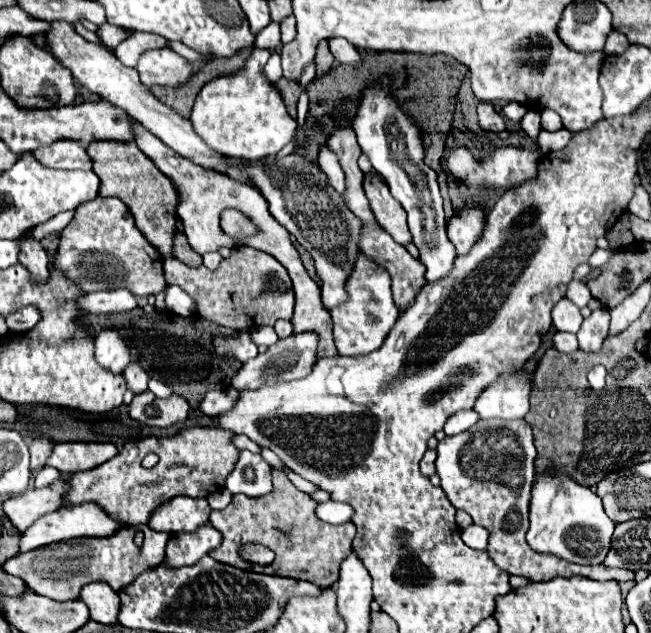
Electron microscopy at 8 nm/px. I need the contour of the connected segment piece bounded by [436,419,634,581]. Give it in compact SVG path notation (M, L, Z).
M524 419L478 421L474 427L470 427L470 431L440 441L436 451L436 471L440 477L440 487L456 509L466 511L476 525L488 529L490 537L486 553L502 571L510 575L522 575L532 581L550 581L554 577L572 575L586 575L598 581L634 579L634 573L628 569L608 569L604 565L574 565L554 555L540 555L528 547L524 535L528 531L536 447L532 443L532 429Z

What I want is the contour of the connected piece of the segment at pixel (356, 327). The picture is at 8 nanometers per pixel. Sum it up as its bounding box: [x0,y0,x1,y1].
[332,255,400,355]

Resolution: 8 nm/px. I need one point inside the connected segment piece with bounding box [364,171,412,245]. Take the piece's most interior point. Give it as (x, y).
(392, 218)

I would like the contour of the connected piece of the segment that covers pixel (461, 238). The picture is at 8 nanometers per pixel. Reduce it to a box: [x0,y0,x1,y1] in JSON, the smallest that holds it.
[448,207,484,255]

